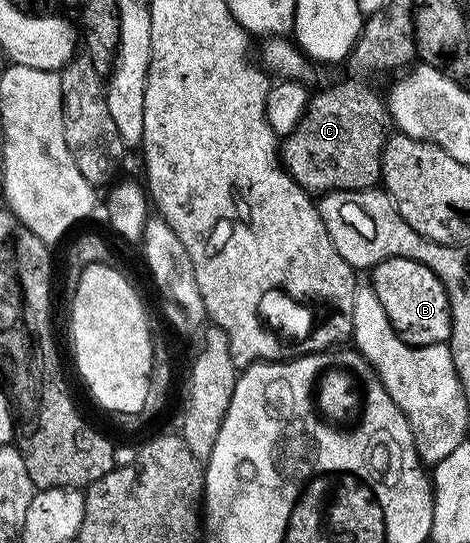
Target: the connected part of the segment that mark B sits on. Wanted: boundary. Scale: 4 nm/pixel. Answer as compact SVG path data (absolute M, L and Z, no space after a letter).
M392 257L376 264L369 275L368 285L376 297L380 297L380 305L384 305L384 313L388 313L392 329L405 343L411 347L427 347L449 340L452 317L448 293L440 277L436 277L428 265L408 257Z

